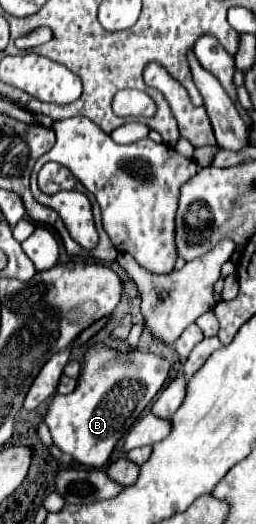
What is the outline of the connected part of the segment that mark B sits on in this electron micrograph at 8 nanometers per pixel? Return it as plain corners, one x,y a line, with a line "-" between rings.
100,344
90,346
84,358
86,366
82,370
78,388
68,396
54,396
44,422
50,428
54,444
62,452
70,454
84,466
104,468
118,440
130,430
134,420
162,388
170,364
150,352
114,352

